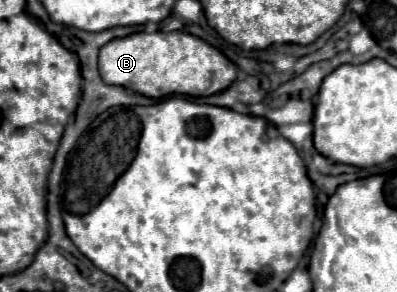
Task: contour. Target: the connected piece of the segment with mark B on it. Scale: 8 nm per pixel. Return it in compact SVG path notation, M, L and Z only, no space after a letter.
M135 32L111 40L99 50L99 74L105 84L131 88L149 98L169 94L211 96L225 90L237 78L237 66L217 48L189 32Z

